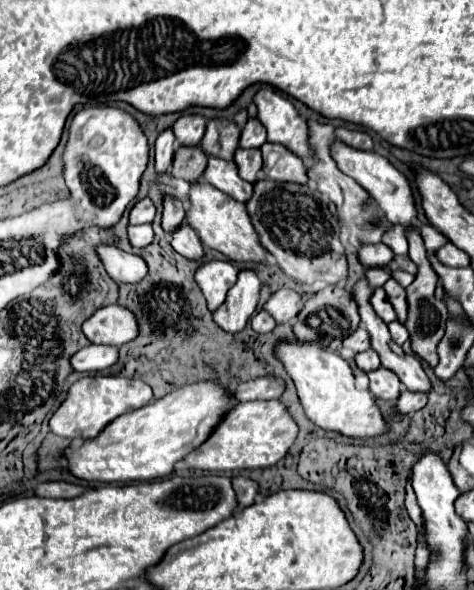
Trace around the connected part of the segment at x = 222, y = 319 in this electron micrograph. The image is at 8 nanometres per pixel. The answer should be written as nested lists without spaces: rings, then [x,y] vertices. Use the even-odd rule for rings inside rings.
[[[242,269],[236,285],[228,291],[226,301],[214,311],[214,321],[228,333],[238,333],[246,327],[260,299],[260,279],[254,269]]]

